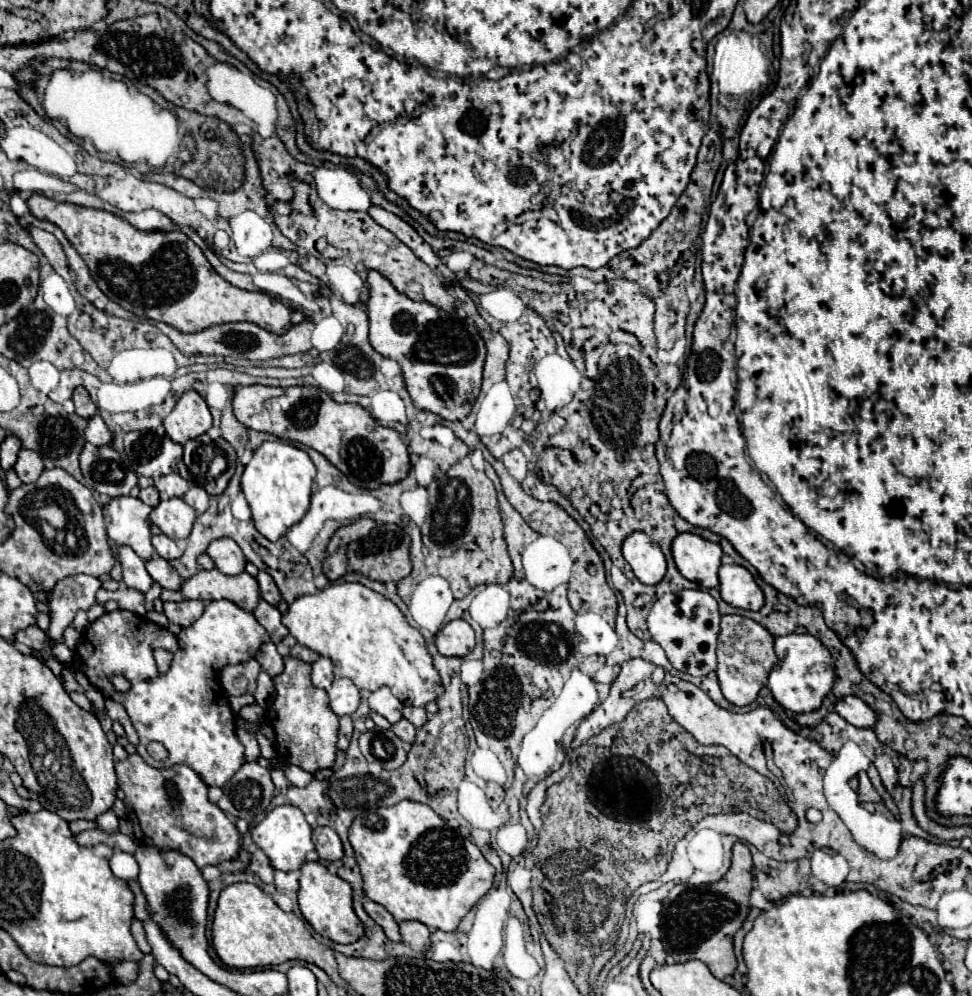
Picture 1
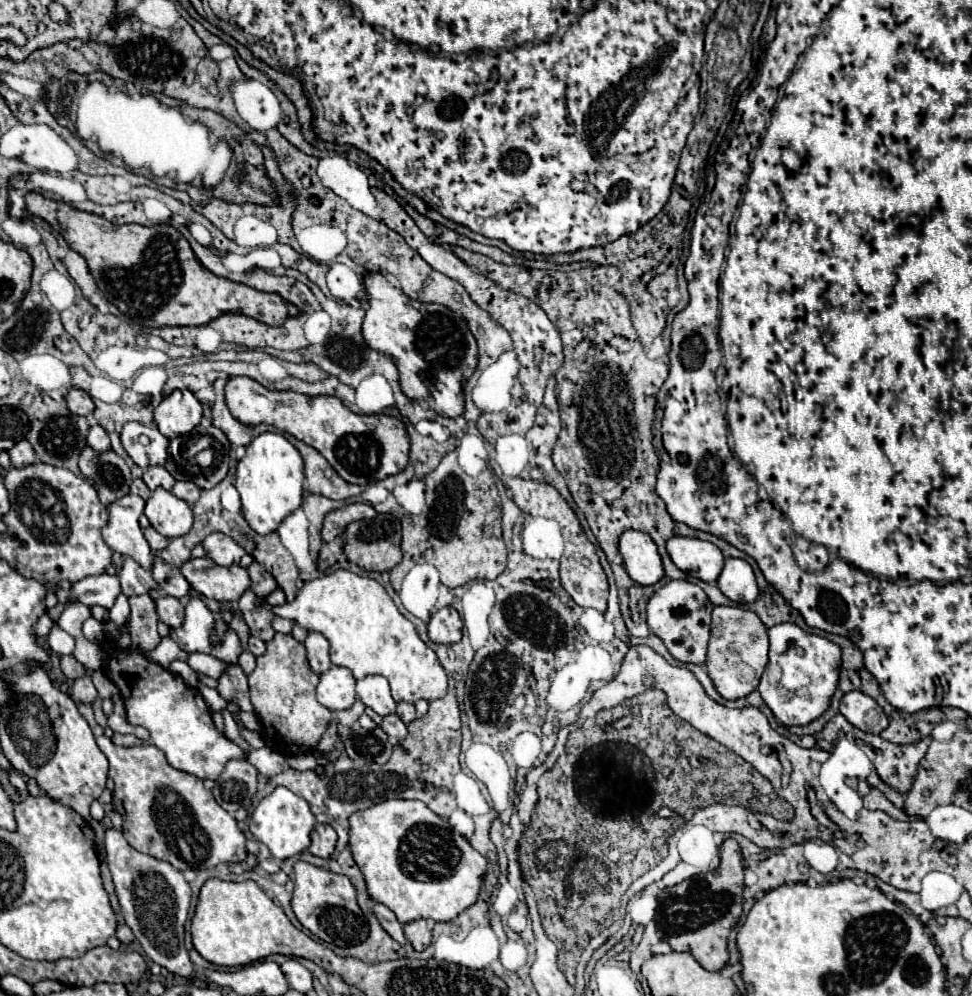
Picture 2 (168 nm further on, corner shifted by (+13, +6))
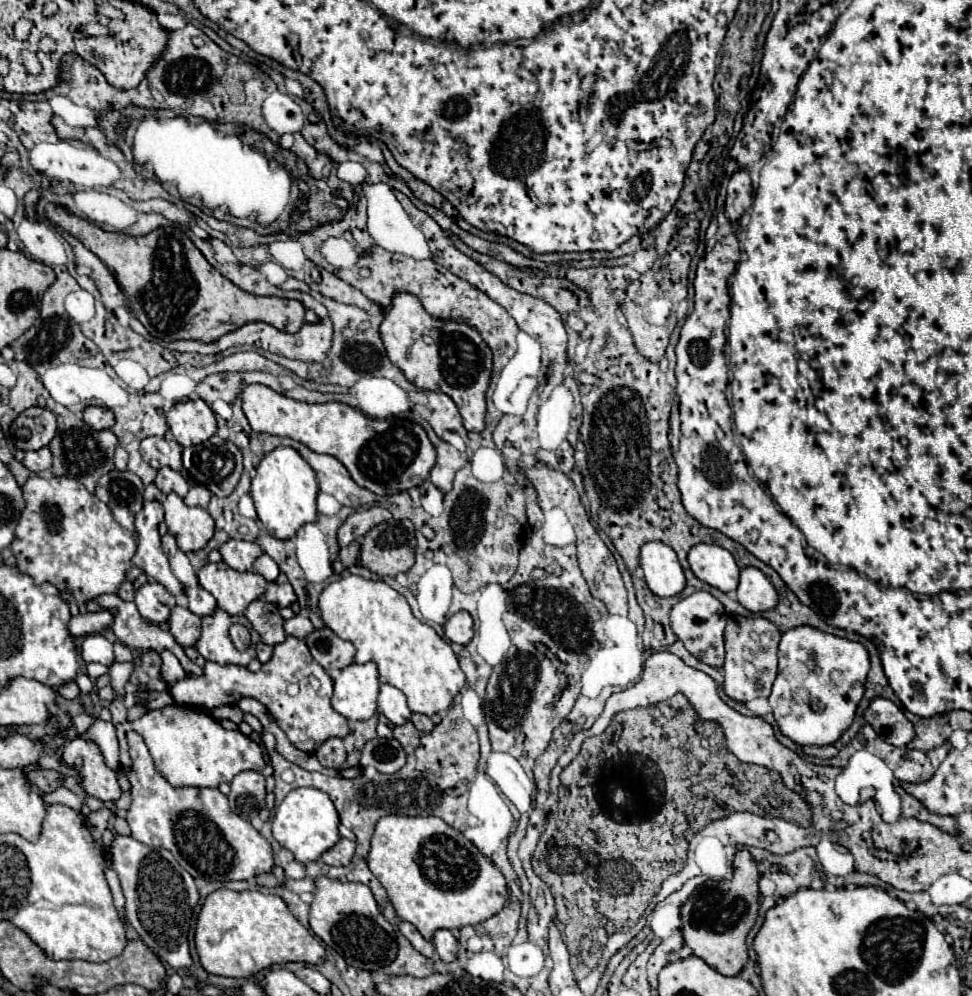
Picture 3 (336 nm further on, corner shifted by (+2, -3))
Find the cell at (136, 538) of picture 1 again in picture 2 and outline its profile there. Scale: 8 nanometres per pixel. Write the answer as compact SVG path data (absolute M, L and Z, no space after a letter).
M125 495L113 501L109 505L109 521L101 533L113 551L135 559L143 569L151 569L151 547L147 545L143 529L139 527L143 507L145 501L137 495Z

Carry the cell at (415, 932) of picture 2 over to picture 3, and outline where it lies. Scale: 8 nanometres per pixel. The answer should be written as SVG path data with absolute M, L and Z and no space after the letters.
M436 930L434 938L432 938L438 956L444 962L454 962L458 958L458 950L460 950L460 942L454 936L452 930Z

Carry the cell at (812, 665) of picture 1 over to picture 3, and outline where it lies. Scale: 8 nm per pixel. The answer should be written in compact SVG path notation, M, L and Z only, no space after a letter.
M798 626L782 634L778 648L778 676L772 686L770 706L780 732L798 746L828 746L834 744L852 724L858 702L864 696L866 674L870 670L868 650L860 642L852 642L812 626Z

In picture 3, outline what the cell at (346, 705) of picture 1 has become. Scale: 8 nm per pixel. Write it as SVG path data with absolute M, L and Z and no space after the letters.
M374 662L350 664L334 680L332 708L348 720L368 720L378 710L378 692L380 680Z

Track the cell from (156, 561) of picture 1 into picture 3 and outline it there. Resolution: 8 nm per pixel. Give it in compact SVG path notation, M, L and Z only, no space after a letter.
M202 586L186 588L186 596L188 596L188 602L190 602L190 610L194 614L198 614L200 618L214 614L216 608L218 608L216 598L210 592L206 592Z

